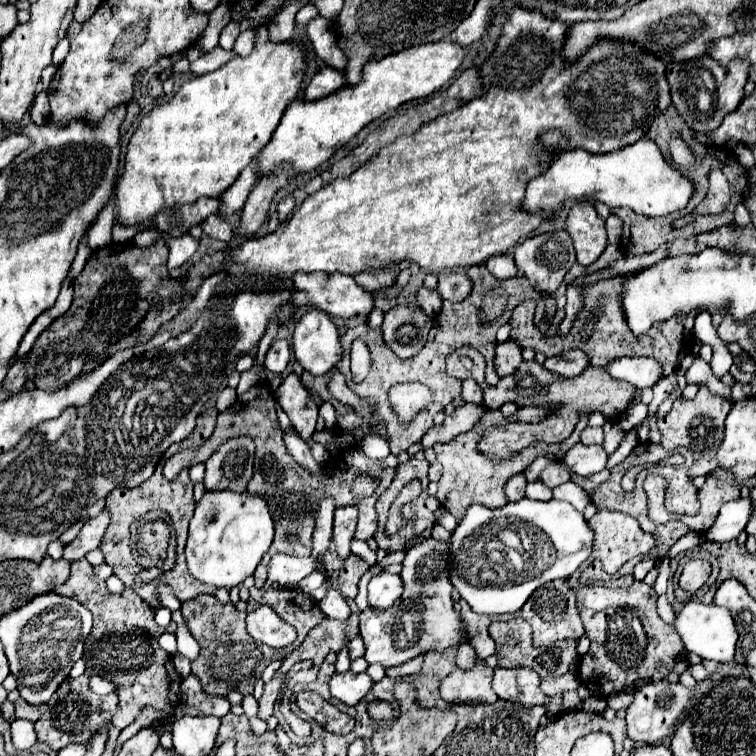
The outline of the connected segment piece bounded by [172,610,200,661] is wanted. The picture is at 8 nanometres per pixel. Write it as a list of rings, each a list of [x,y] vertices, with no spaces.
[[[180,610],[172,612],[172,620],[177,624],[177,631],[175,633],[177,640],[176,654],[186,656],[188,660],[193,661],[199,655],[200,646],[198,642],[194,639],[189,627],[185,624]]]

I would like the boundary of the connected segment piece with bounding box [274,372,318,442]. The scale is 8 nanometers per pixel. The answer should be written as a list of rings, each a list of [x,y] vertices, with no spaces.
[[[294,372],[288,374],[274,394],[276,394],[276,400],[282,404],[284,412],[288,414],[292,426],[302,436],[302,440],[310,442],[312,434],[316,432],[318,406],[310,400],[300,378]]]

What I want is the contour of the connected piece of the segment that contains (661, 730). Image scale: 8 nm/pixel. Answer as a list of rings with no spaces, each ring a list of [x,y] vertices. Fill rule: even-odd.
[[[664,680],[652,682],[640,690],[634,692],[634,700],[626,710],[626,722],[628,722],[628,738],[632,738],[636,744],[660,744],[664,738],[672,734],[678,720],[684,716],[684,710],[688,708],[688,698],[692,696],[696,688],[684,688],[680,682],[670,684]]]

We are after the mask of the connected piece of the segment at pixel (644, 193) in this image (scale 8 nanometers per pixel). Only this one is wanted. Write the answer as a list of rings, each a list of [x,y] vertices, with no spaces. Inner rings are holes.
[[[648,136],[638,142],[620,148],[612,154],[588,154],[586,150],[562,152],[542,176],[528,182],[524,210],[528,212],[554,212],[556,216],[566,200],[590,200],[604,202],[608,208],[626,206],[636,214],[644,216],[668,216],[674,214],[690,202],[696,192],[692,178],[672,168],[662,156],[660,148]]]

